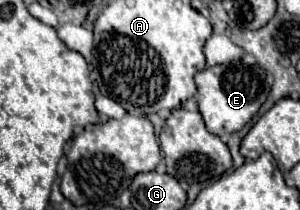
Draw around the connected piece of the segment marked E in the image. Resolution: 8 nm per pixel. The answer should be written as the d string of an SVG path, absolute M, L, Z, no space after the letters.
M244 62L204 68L200 74L196 74L196 86L198 86L196 96L198 96L200 114L208 130L216 136L238 132L240 128L244 128L270 96L266 70L262 70L260 66L246 66Z

